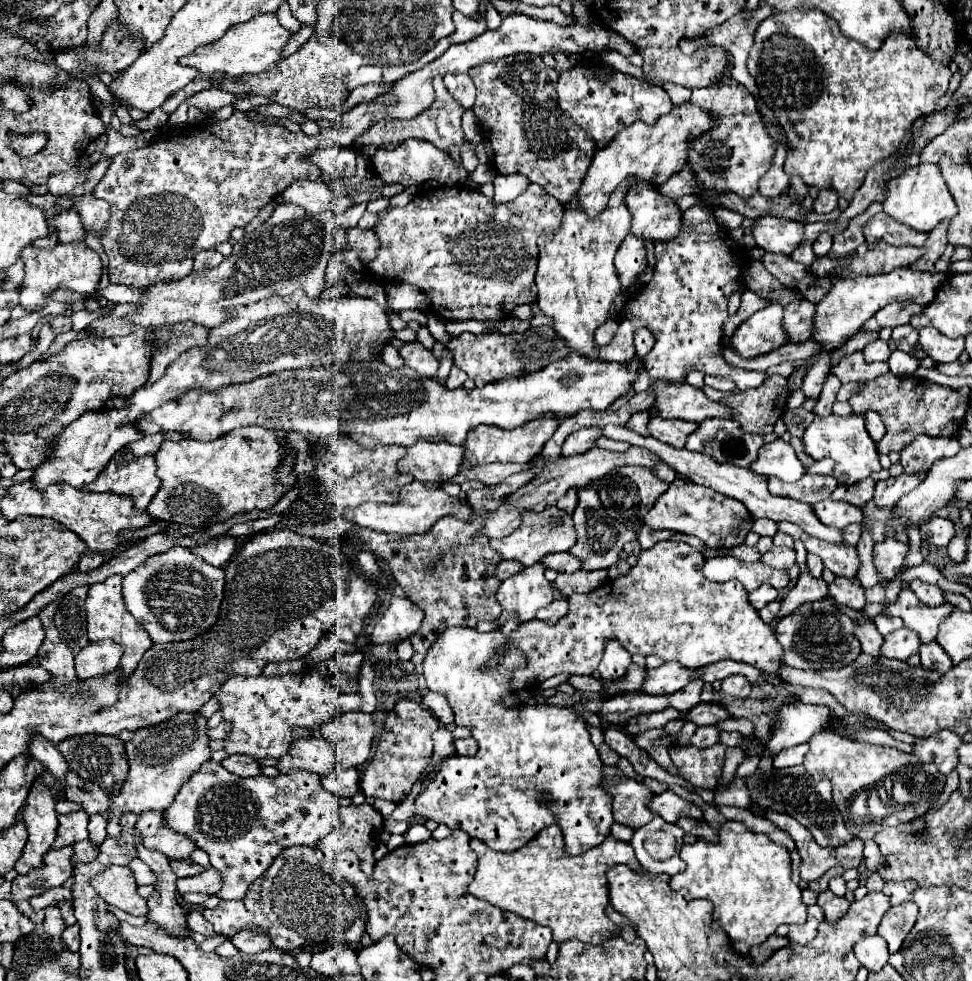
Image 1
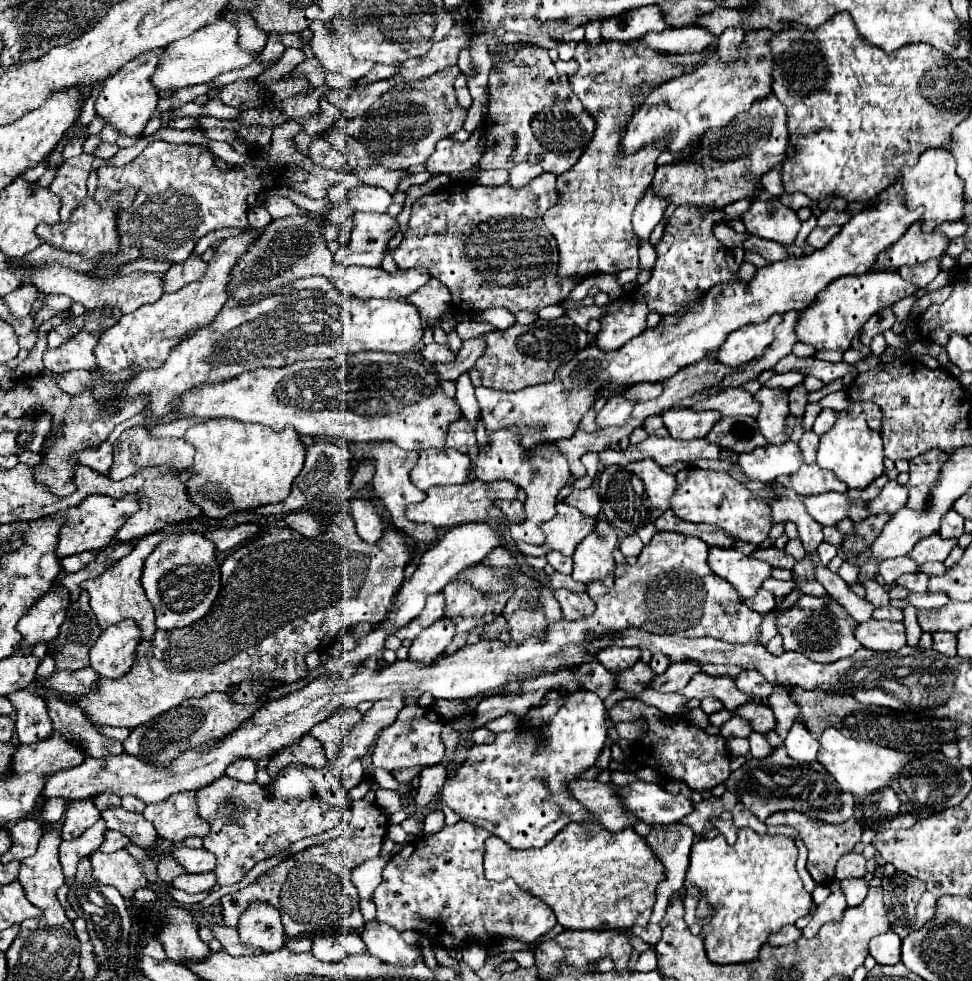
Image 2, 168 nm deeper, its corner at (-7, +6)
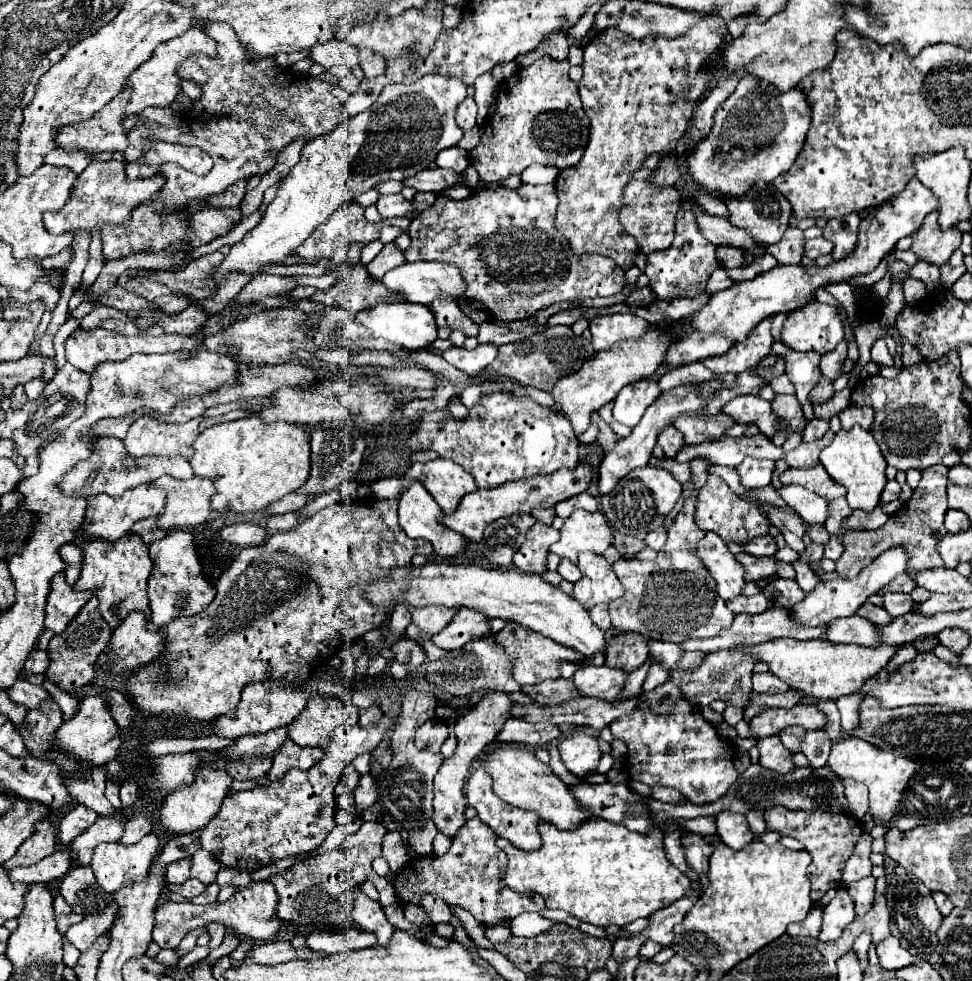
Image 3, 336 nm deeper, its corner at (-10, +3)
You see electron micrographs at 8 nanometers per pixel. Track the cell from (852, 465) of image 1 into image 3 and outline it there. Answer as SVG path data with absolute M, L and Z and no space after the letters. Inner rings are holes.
M853 426L851 430L839 430L833 438L833 442L821 452L821 464L825 466L827 474L841 486L847 488L847 502L849 506L861 508L861 510L873 510L879 504L881 492L887 484L885 468L887 462L879 452L879 446L869 430L861 426Z

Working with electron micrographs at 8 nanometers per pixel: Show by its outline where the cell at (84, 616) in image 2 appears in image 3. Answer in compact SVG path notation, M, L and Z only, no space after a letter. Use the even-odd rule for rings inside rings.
M91 598L81 610L79 614L69 622L69 626L51 638L49 642L49 668L45 672L45 676L59 686L65 692L77 692L83 686L87 686L93 680L93 672L95 672L95 660L99 658L99 654L105 650L105 646L111 640L111 628L109 624L103 620L101 612L99 612L99 600Z

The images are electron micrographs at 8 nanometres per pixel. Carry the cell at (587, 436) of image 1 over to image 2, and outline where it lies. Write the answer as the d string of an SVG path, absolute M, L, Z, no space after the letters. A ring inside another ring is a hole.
M614 395L608 399L608 403L598 411L596 415L596 425L598 429L604 429L604 427L612 427L612 425L624 425L626 419L630 417L632 413L632 405L622 399L620 395Z

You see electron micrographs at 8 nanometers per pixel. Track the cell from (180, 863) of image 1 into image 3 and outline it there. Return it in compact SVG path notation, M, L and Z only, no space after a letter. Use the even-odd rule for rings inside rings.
M197 850L193 856L193 866L191 866L191 878L201 880L203 884L213 884L219 872L219 862L215 860L213 854L207 850Z

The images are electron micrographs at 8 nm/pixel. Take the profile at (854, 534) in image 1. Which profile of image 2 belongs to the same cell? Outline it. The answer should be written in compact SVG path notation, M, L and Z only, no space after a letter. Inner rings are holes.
M835 526L823 527L824 541L832 544L839 545L843 541L843 534Z

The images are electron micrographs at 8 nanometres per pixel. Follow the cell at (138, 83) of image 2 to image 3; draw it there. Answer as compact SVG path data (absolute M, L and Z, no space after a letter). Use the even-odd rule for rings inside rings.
M121 90L121 96L117 96L117 100L105 104L105 108L101 112L95 112L89 120L65 124L59 128L55 146L67 152L83 150L93 156L99 152L123 152L127 148L127 136L121 126L125 96L129 96L129 92Z

